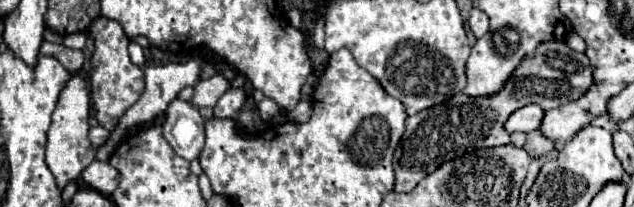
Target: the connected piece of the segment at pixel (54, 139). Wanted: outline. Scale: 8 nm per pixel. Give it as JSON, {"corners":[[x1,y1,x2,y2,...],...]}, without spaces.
{"corners":[[73,74,71,82,67,82,65,90,59,96,57,108,53,112,53,124,51,130,47,134,47,166,53,172,53,176,57,178,59,188,65,188,65,184,69,180,75,180,81,176,81,172,95,160,95,150,87,138,89,132,89,108,91,108,91,100,89,100,89,90,87,90,87,82,79,76]]}

